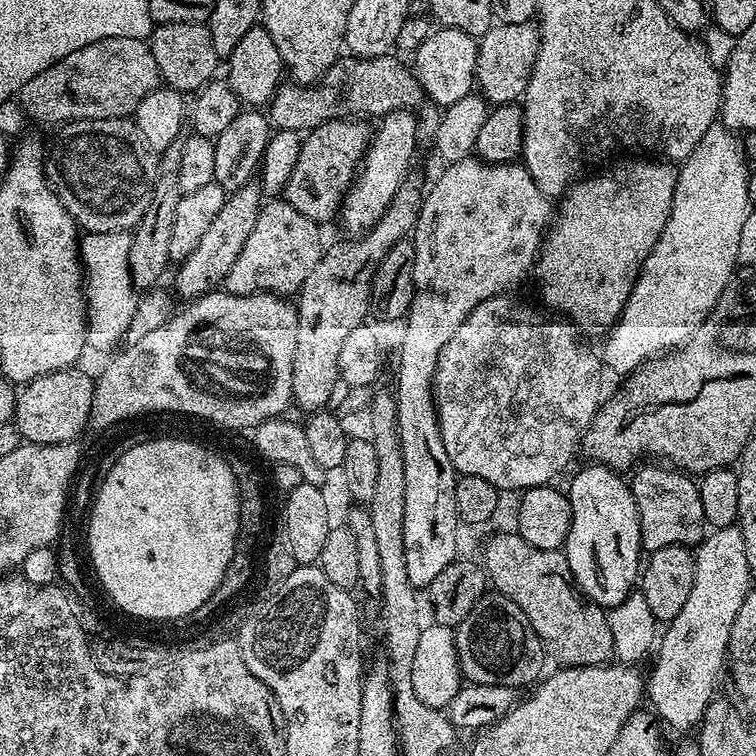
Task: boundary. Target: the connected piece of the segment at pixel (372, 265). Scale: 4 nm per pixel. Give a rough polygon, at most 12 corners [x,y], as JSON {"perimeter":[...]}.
{"perimeter":[[405,182],[369,232],[320,253],[295,305],[293,401],[324,410],[386,250],[415,229]]}

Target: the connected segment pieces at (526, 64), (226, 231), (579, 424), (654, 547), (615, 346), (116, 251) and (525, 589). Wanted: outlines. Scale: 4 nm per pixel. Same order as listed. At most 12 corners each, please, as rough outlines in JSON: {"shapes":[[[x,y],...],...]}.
{"shapes":[[[535,23],[493,26],[476,45],[489,105],[523,97],[540,45]],[[246,183],[177,267],[185,300],[227,279],[251,231],[262,189]],[[495,296],[432,393],[462,476],[519,493],[572,460],[602,364]],[[660,462],[631,473],[640,547],[704,539],[700,489]],[[741,137],[679,165],[670,218],[604,340],[631,374],[680,348],[738,268]],[[131,231],[84,232],[89,349],[134,318]],[[515,531],[484,544],[510,598],[560,666],[607,664],[608,612],[560,550]]]}

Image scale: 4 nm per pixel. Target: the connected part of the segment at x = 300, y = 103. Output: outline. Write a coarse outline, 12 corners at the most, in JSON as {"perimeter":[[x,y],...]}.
{"perimeter":[[393,55],[339,57],[314,85],[281,83],[266,114],[308,132],[416,110],[420,81]]}

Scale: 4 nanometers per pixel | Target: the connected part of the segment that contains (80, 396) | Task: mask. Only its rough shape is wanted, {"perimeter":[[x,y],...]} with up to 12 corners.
{"perimeter":[[75,367],[19,389],[14,427],[29,444],[71,444],[93,377]]}

